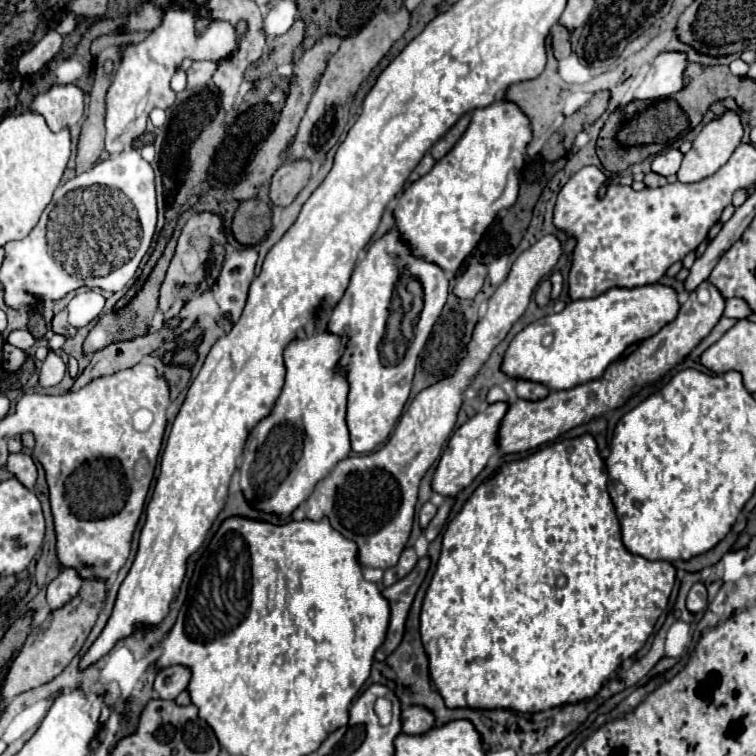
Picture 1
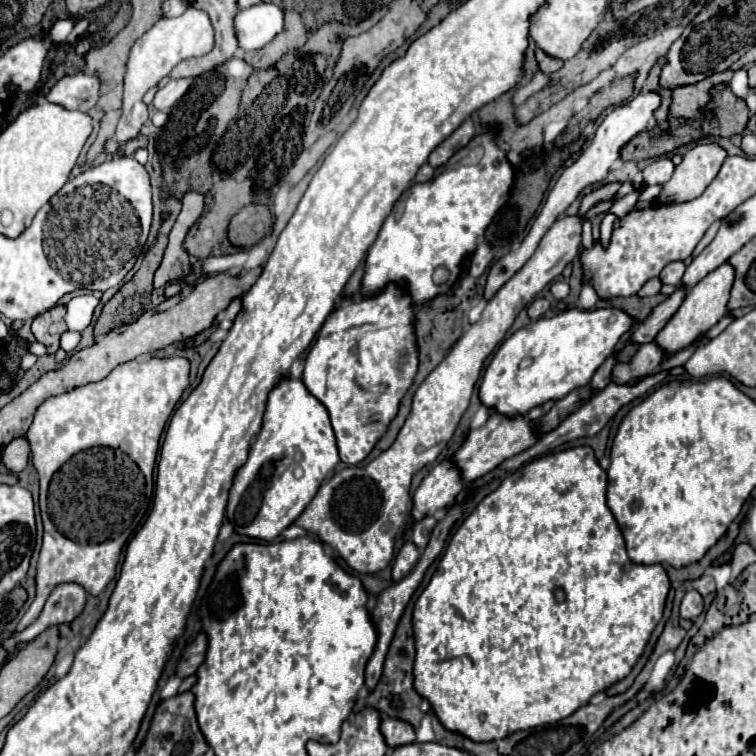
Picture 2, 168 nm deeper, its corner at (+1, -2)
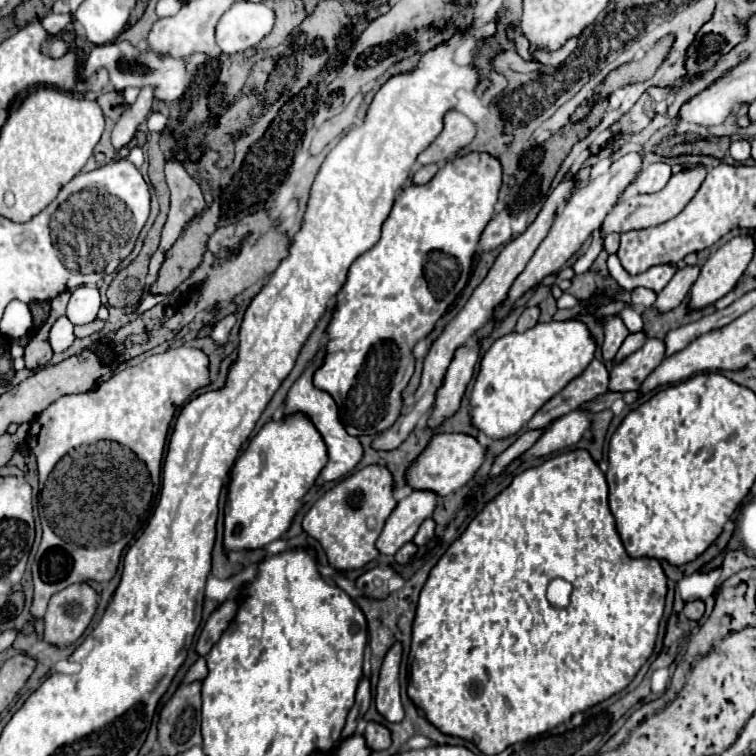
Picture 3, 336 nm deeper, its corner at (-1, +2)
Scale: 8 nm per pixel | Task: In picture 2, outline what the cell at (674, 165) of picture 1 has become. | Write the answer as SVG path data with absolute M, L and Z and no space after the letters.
M659 157L651 165L645 167L643 179L645 179L647 185L657 185L657 183L663 185L663 183L667 183L671 179L673 169L675 169L675 165L673 165L673 161L669 157Z

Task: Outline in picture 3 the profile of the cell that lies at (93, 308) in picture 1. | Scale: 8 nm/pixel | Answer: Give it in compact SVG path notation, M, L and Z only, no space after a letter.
M83 285L71 291L71 299L67 305L67 317L73 325L83 325L97 317L99 307L101 307L101 299L99 299L97 287Z

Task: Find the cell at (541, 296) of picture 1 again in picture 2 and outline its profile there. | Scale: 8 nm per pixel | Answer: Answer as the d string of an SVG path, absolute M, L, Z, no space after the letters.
M541 297L541 299L535 299L535 301L527 307L527 313L529 313L529 317L531 317L531 319L539 319L541 315L545 315L545 313L547 313L547 309L549 309L549 307L551 307L549 299Z

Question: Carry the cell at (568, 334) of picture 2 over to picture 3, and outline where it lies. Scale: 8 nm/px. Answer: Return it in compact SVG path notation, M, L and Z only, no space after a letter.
M583 321L537 323L525 333L509 333L497 339L481 357L469 407L471 423L491 439L515 435L555 393L581 375L593 361L595 341Z

